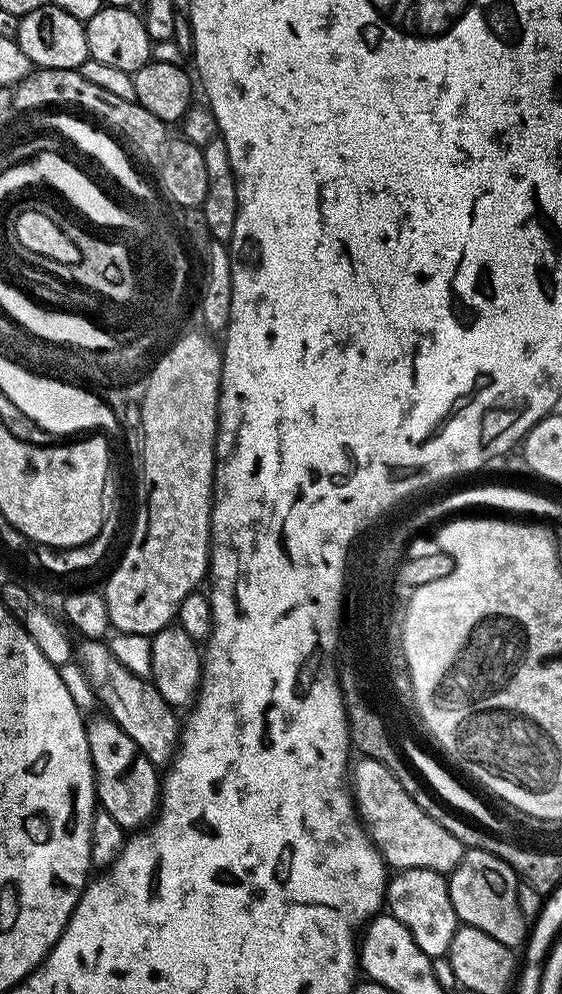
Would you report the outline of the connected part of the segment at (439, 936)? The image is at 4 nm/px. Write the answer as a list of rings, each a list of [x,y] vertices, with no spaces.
[[[406,868],[397,871],[386,885],[386,908],[418,942],[427,956],[447,956],[448,947],[454,938],[458,921],[454,902],[450,902],[448,881],[443,875],[425,868]]]

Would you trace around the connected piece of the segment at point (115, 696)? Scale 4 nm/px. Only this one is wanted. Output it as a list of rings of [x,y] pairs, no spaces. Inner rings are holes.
[[[81,639],[74,648],[74,660],[84,671],[88,684],[94,695],[100,699],[105,713],[112,720],[134,738],[140,754],[146,757],[151,764],[164,766],[171,761],[180,739],[181,721],[176,721],[177,709],[162,698],[155,683],[145,677],[134,674],[114,658],[111,647],[104,640]]]

